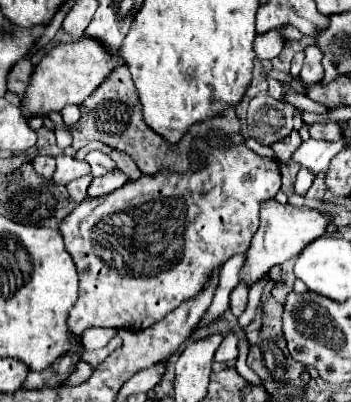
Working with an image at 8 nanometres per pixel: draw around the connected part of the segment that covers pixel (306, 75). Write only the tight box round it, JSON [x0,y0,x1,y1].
[300,47,324,85]

